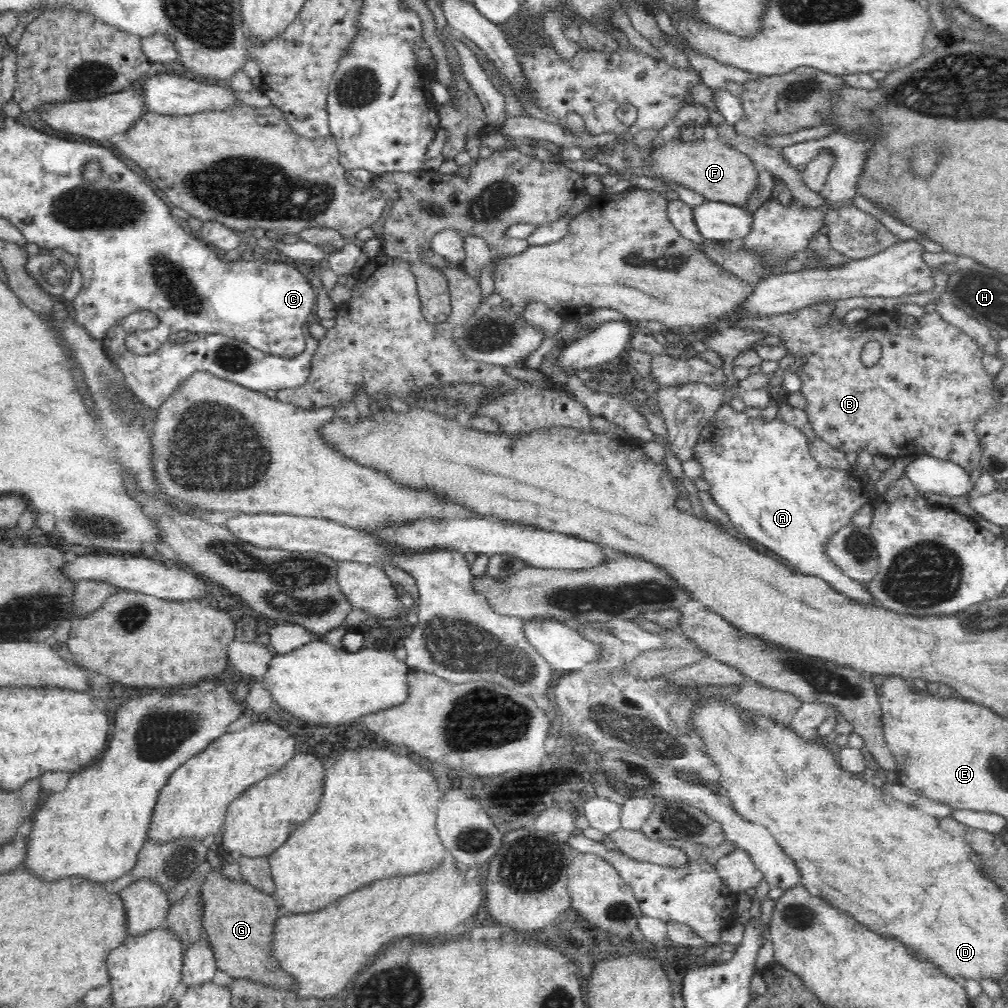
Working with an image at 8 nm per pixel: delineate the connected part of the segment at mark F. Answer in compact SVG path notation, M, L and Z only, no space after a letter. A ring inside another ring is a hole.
M670 140L666 142L664 148L660 148L654 154L654 160L650 160L650 148L640 148L636 150L636 146L616 146L616 152L612 156L602 156L602 154L591 154L598 156L600 164L606 164L610 168L614 168L616 172L622 174L638 174L642 176L653 176L654 179L664 179L670 183L682 183L683 187L689 188L691 191L703 195L707 201L724 201L729 205L738 205L738 207L748 210L748 202L751 196L756 193L758 186L759 167L743 152L732 146L726 146L726 142L720 144L715 140L700 140L700 142L678 142L678 140Z

